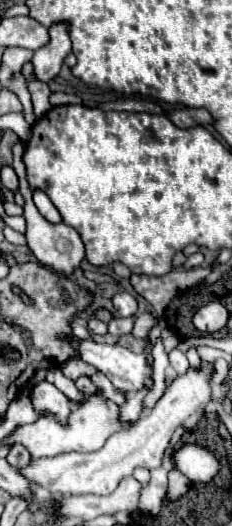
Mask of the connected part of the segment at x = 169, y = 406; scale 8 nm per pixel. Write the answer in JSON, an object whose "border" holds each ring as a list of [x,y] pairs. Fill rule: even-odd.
{"border":[[[203,363],[199,371],[189,369],[185,377],[177,377],[167,393],[157,401],[151,413],[137,419],[133,425],[113,433],[107,443],[93,453],[63,453],[57,457],[43,457],[31,459],[19,473],[55,495],[77,495],[77,493],[93,493],[93,495],[111,495],[119,481],[129,477],[136,465],[147,467],[148,470],[160,467],[163,463],[165,449],[175,433],[175,429],[191,417],[197,409],[203,409],[211,401],[211,365]]]}

